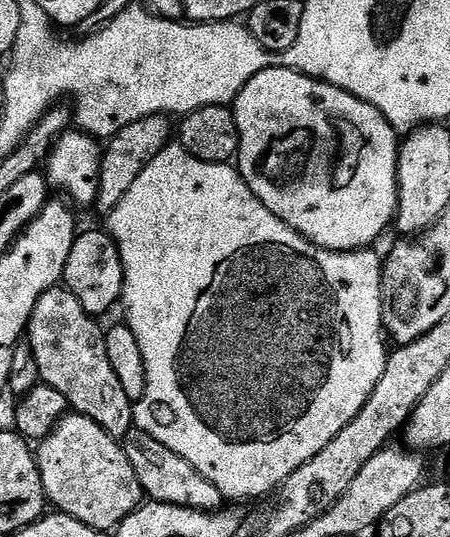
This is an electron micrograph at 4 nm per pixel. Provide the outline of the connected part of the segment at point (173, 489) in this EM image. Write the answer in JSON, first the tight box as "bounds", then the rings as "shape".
{"bounds":[123,430,222,512],"shape":[[[140,430],[128,432],[123,438],[123,447],[131,466],[135,466],[135,478],[139,478],[141,491],[150,501],[204,512],[212,512],[222,507],[221,491],[211,482],[207,482],[207,478],[203,478],[203,474],[199,474],[195,466],[191,466],[191,462],[175,454],[175,450],[167,450],[163,442],[155,442],[151,434]]]}

